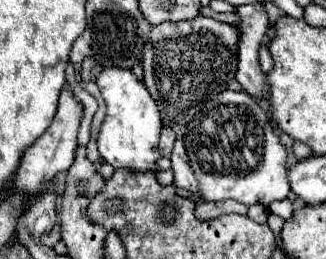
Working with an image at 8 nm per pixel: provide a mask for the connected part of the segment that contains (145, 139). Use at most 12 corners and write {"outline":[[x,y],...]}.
{"outline":[[104,67],[98,151],[112,167],[156,171],[162,121],[130,69]]}

